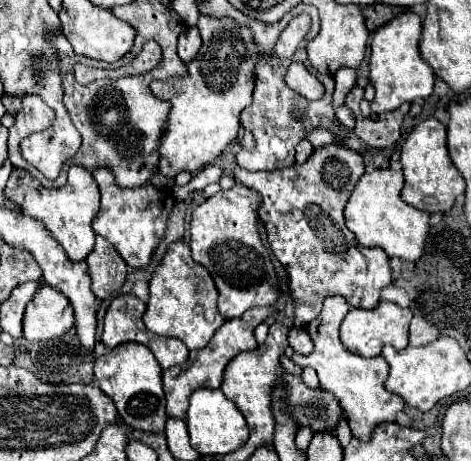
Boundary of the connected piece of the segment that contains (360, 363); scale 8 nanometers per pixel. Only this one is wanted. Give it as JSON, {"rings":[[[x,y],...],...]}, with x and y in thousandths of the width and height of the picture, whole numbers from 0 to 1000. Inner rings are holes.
{"rings":[[[694,644],[686,657],[682,683],[652,709],[660,722],[660,735],[669,744],[669,757],[660,770],[622,770],[622,783],[635,796],[665,796],[677,813],[682,839],[715,857],[724,870],[724,883],[732,883],[741,900],[741,926],[762,957],[783,957],[792,944],[792,931],[809,918],[834,918],[839,900],[856,892],[864,879],[847,857],[834,857],[817,844],[817,826],[826,813],[826,792],[813,770],[775,779],[766,770],[741,766],[724,740],[720,740],[720,705],[741,679],[741,657],[724,644]]]}

